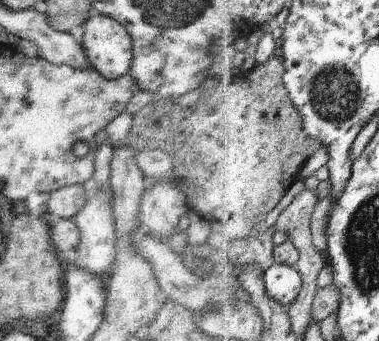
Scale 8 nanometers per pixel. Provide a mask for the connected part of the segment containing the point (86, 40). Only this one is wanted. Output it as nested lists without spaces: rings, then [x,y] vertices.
[[[89,17],[81,45],[91,66],[104,78],[114,80],[129,73],[133,58],[130,34],[114,18]]]

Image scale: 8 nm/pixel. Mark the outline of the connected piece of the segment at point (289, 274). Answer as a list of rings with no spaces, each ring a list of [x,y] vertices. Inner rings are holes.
[[[275,262],[265,277],[267,296],[287,306],[298,300],[304,288],[304,276],[296,266]]]

